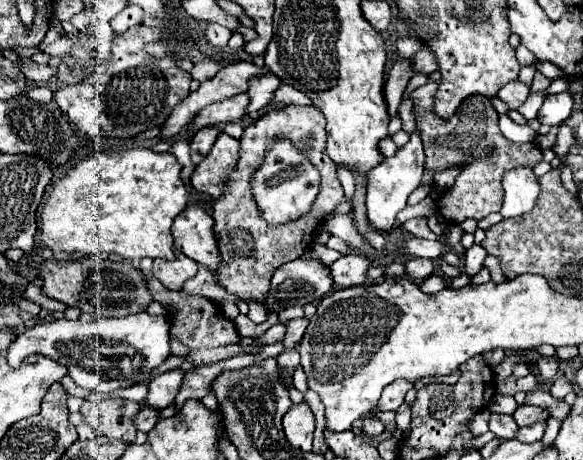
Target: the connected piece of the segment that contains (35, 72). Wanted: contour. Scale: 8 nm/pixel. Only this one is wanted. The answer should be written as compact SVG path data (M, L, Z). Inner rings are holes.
M20 58L20 60L22 60L22 72L24 72L24 76L26 76L30 82L46 84L46 82L56 74L56 68L34 64L30 58Z

